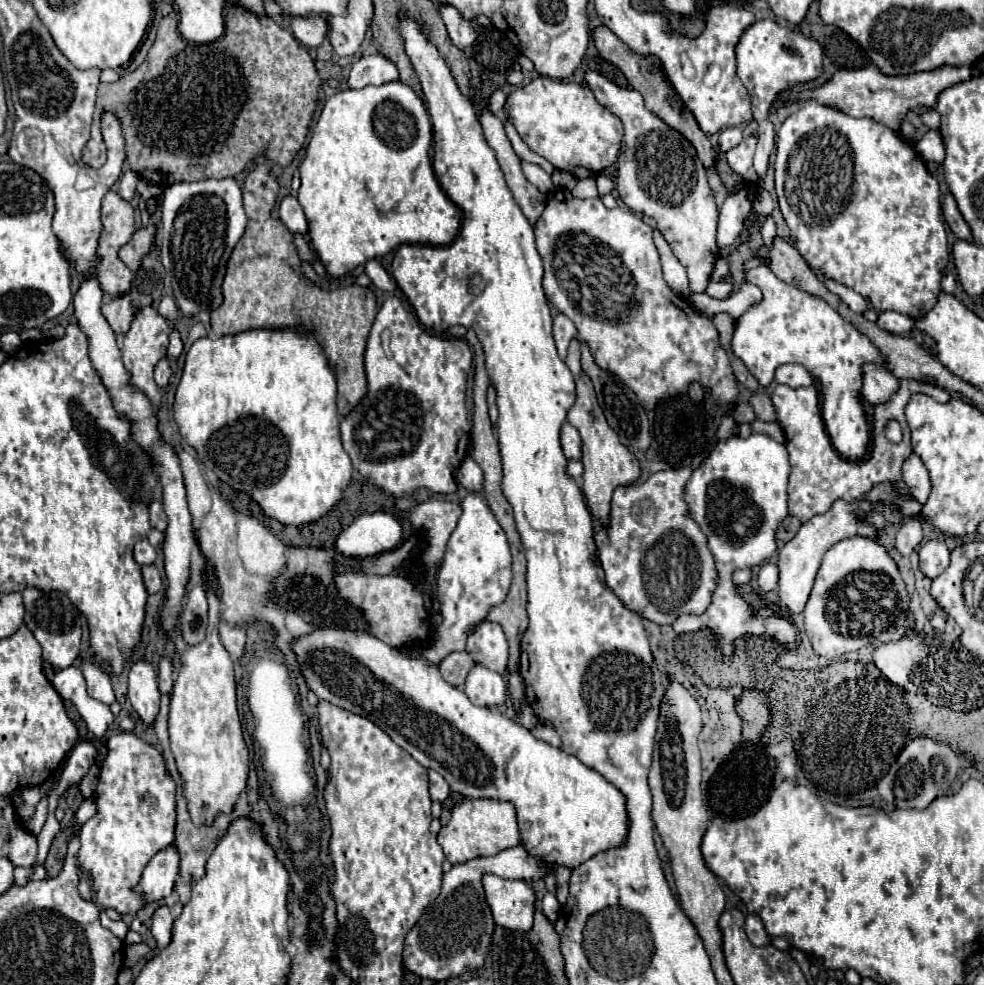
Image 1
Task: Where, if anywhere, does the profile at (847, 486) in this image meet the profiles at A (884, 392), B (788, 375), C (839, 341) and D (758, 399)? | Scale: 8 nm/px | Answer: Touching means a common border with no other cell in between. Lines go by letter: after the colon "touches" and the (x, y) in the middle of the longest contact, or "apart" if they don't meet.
A: touches (890, 397)
B: touches (796, 388)
C: touches (829, 436)
D: touches (773, 406)

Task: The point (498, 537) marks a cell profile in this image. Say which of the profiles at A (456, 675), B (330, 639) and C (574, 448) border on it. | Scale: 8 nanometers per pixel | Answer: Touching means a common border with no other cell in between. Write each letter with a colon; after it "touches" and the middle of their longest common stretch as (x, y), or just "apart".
A: touches (449, 654)
B: touches (428, 662)
C: apart

